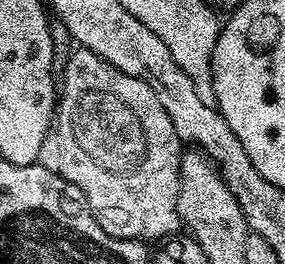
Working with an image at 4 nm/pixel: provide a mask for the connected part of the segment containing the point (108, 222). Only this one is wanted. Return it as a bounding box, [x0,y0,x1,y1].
[54,48,182,243]

